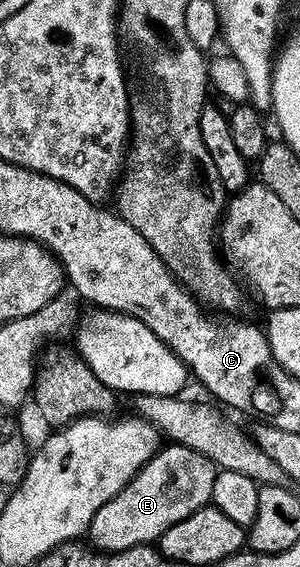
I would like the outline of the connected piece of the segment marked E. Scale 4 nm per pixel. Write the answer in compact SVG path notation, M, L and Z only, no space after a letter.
M170 442L162 446L135 473L132 481L122 491L115 493L115 497L111 497L111 501L107 501L107 505L103 505L99 513L95 513L87 532L88 542L99 551L126 551L132 547L156 544L161 534L171 529L171 525L175 525L175 521L183 521L183 517L195 513L195 509L210 506L218 470L212 459L195 449L184 447L182 443Z

